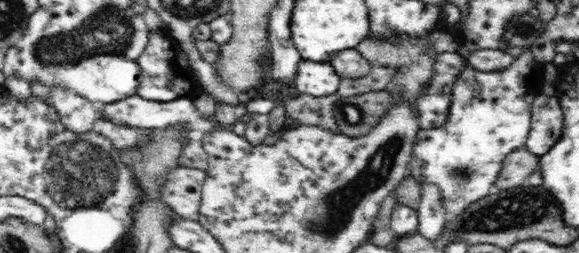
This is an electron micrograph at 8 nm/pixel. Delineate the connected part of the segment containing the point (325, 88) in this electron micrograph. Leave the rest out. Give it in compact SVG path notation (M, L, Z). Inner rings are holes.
M299 61L301 67L296 69L295 88L299 89L301 93L307 93L314 97L325 97L325 95L331 95L336 93L342 79L335 71L335 68L330 63L317 62L317 63L305 63L305 61Z

